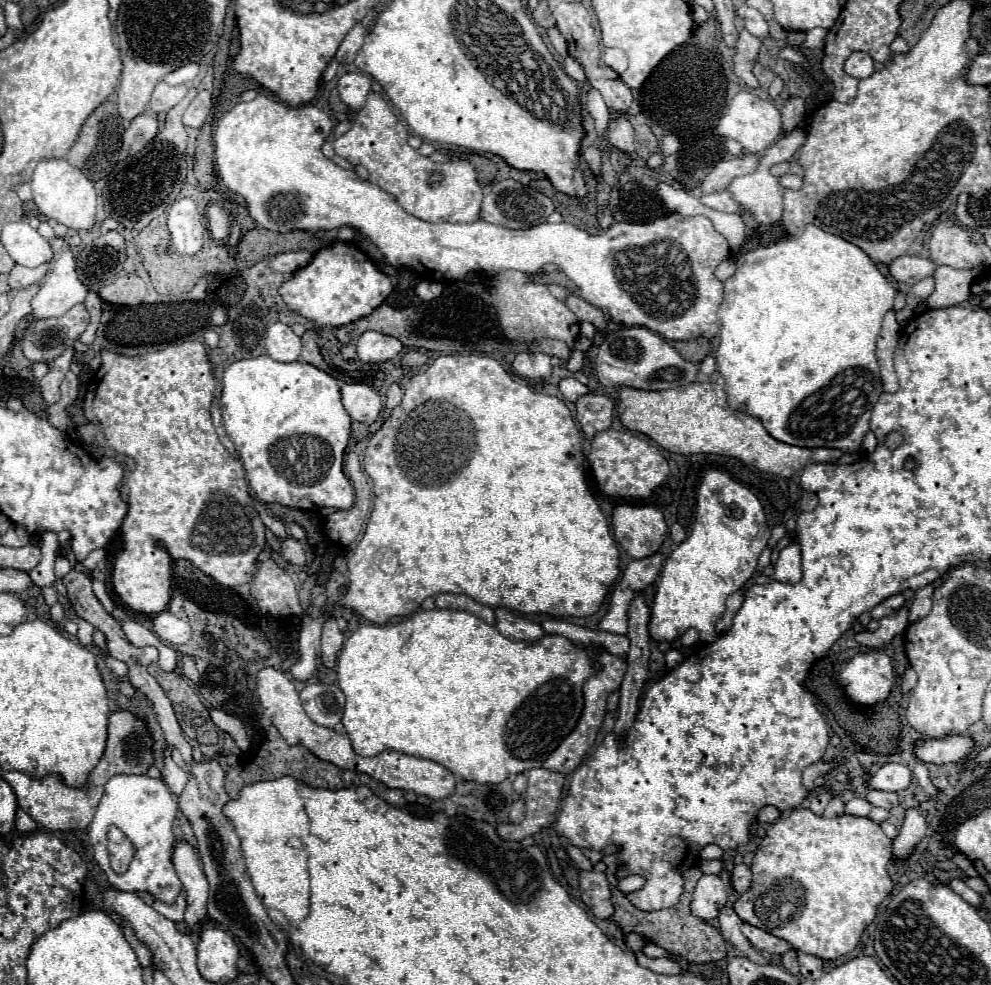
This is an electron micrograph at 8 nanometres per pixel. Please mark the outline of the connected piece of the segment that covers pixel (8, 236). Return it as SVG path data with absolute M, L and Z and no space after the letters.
M25 221L7 223L3 227L1 241L15 263L23 267L39 267L53 261L53 249L47 239L43 239L37 229Z

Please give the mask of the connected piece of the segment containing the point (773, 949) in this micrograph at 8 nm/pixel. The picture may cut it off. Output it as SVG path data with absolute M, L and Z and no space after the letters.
M747 923L741 925L741 931L743 935L753 943L755 949L759 951L765 951L765 953L771 953L771 955L783 955L787 951L795 951L787 941L763 931L763 929L757 929L757 927L751 927Z

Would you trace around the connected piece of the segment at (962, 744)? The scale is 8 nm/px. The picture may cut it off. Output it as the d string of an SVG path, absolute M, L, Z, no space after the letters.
M949 733L941 739L919 739L915 741L915 757L923 763L947 765L965 759L975 749L975 741L969 735Z

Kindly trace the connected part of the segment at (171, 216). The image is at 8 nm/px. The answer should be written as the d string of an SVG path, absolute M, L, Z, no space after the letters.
M189 197L177 199L167 213L169 247L167 253L179 253L181 257L197 255L205 243L205 221L197 203Z

